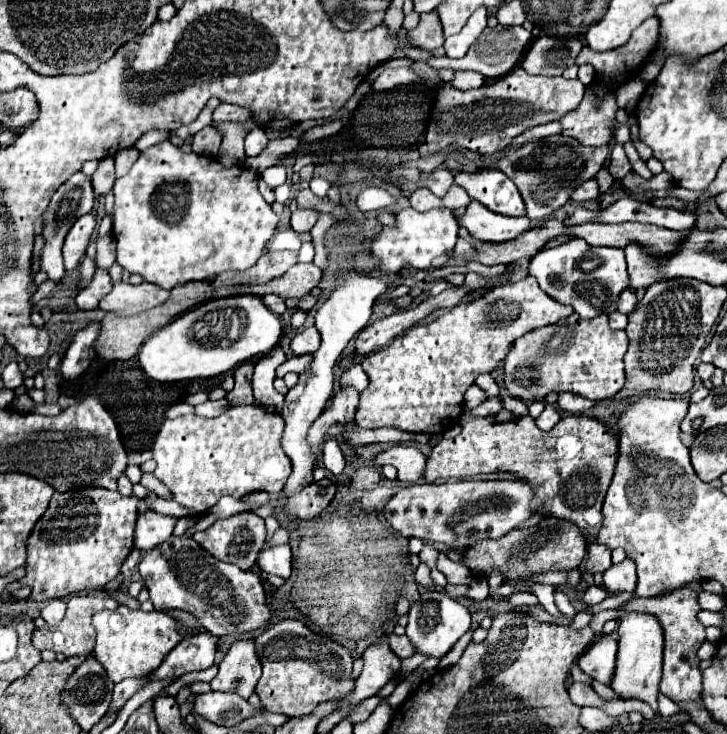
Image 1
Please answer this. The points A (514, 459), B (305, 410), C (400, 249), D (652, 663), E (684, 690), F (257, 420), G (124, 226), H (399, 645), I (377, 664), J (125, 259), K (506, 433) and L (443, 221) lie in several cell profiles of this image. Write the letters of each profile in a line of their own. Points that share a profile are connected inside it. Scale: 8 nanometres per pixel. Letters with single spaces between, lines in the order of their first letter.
A K
B
C L
D
E
F
G J
H
I

